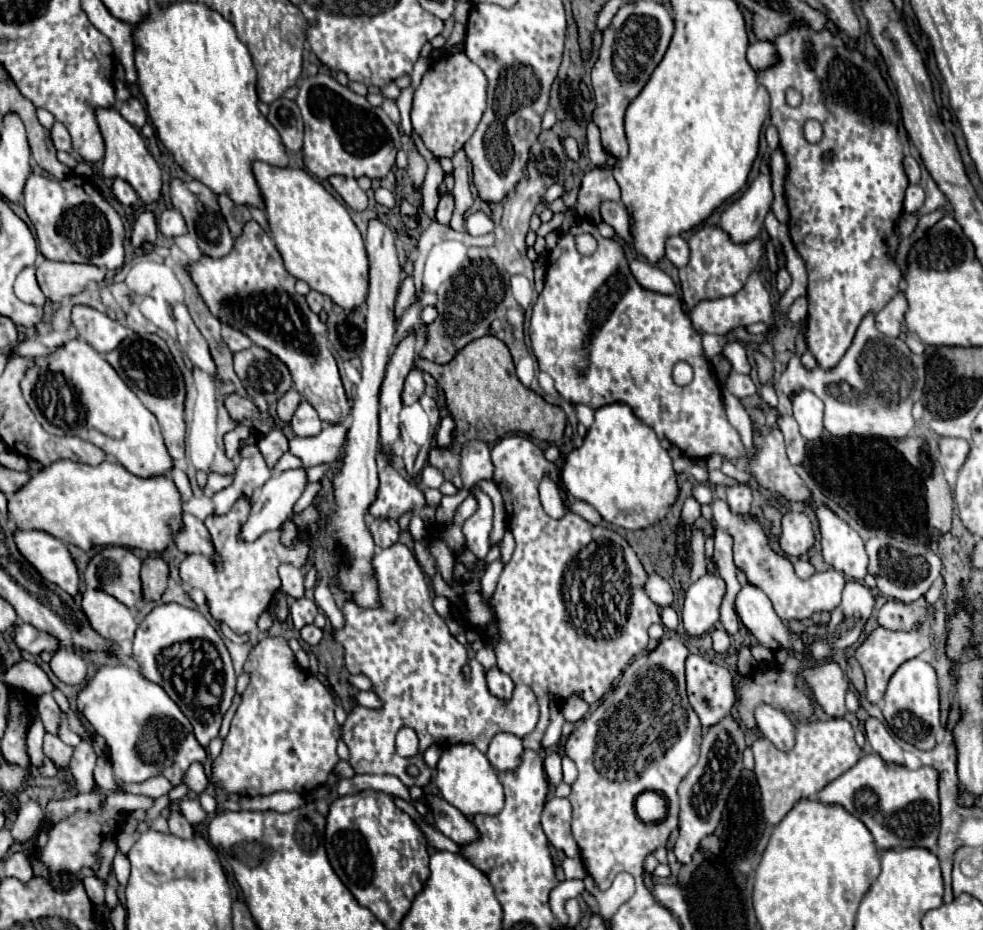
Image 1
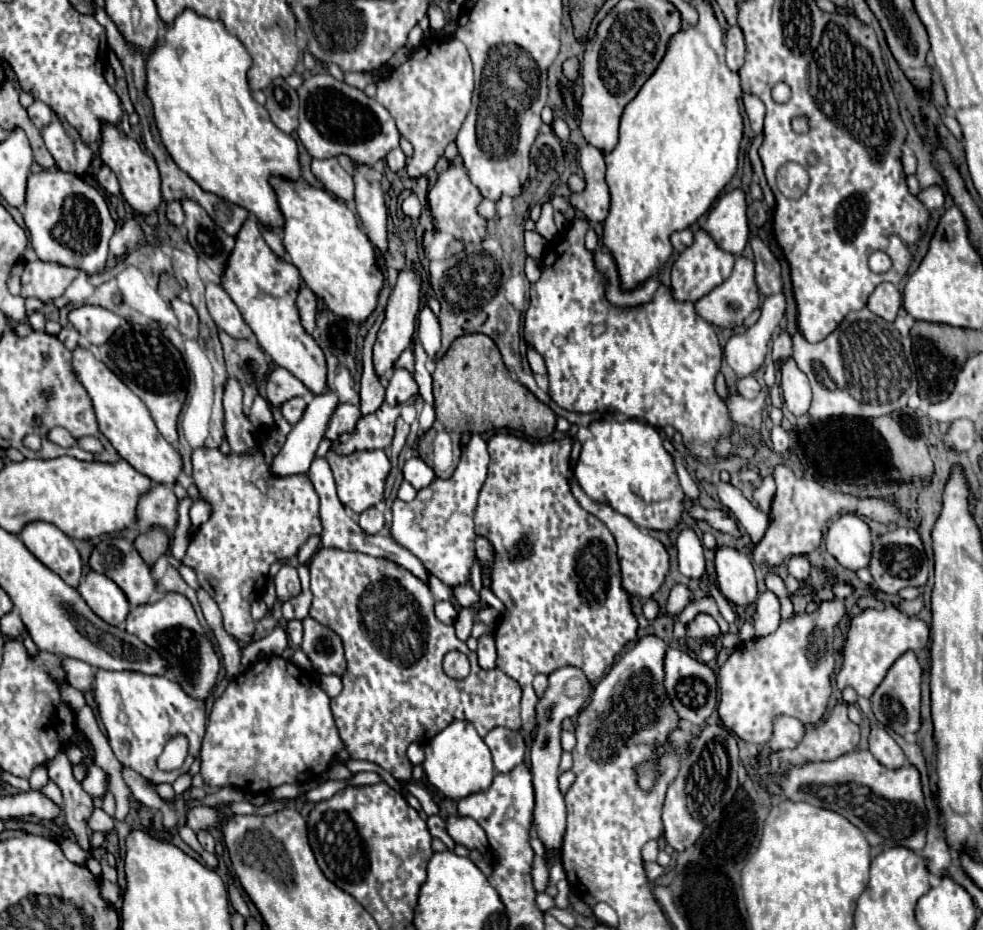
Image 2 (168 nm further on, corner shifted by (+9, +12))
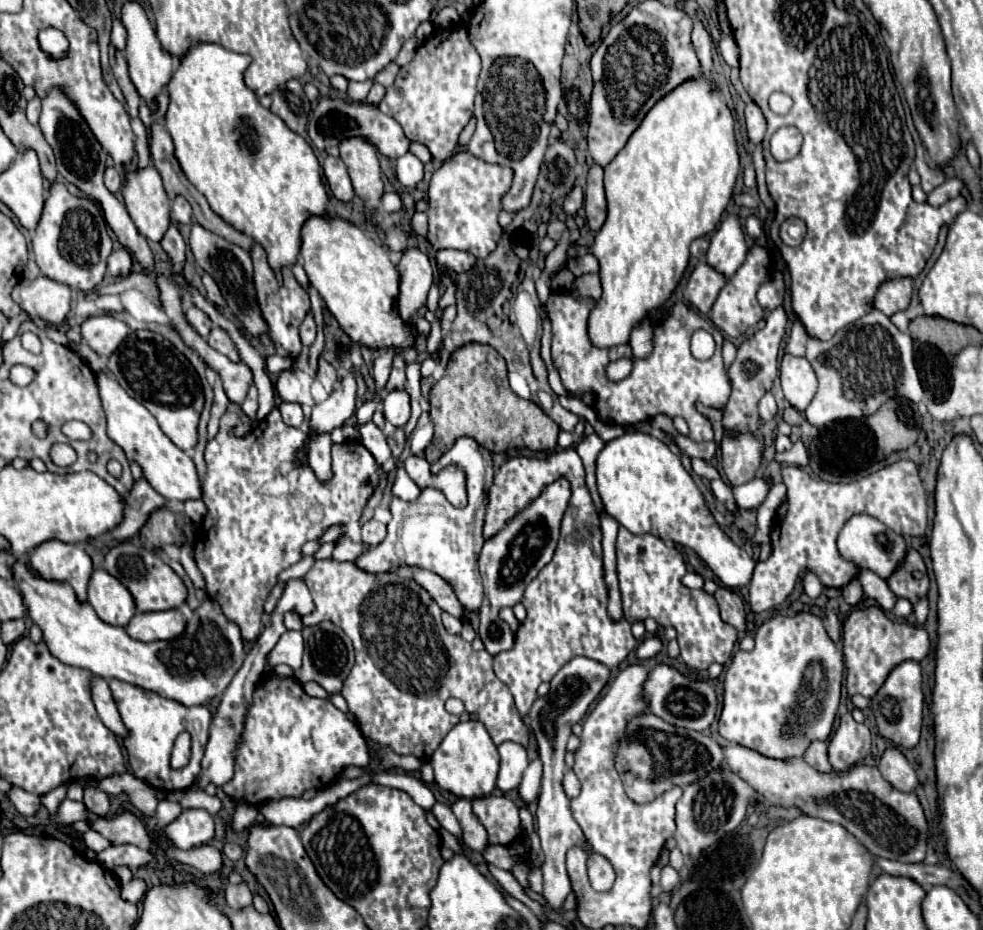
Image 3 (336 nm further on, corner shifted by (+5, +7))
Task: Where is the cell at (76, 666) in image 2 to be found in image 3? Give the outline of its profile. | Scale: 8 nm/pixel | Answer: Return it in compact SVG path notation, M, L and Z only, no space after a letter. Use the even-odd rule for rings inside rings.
M95 677L91 689L93 689L93 703L95 703L95 709L97 709L103 725L107 729L111 729L117 737L121 737L121 739L127 737L127 727L121 721L121 715L117 711L117 705L115 705L115 699L111 695L107 681L101 677Z

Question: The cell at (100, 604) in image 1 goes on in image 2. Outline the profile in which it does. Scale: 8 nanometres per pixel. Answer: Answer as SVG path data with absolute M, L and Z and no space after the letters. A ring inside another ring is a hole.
M89 572L81 584L79 584L79 594L87 602L87 606L107 624L119 626L125 622L129 614L129 602L121 588L109 580L103 574Z

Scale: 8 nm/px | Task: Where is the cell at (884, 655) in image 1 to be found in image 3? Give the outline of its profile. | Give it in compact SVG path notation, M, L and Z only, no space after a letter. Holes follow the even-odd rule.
M879 607L855 609L843 621L843 655L847 665L845 687L849 695L861 693L873 697L887 679L889 671L901 661L921 661L929 651L929 637L923 627L895 623L885 617Z

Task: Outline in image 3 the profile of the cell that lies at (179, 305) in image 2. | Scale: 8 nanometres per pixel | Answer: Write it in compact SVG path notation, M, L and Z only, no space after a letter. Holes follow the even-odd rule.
M189 307L189 309L185 311L185 317L187 317L187 321L193 325L193 329L195 329L203 339L207 339L209 331L211 331L211 319L207 317L207 313L203 313L203 311L197 309L197 307Z

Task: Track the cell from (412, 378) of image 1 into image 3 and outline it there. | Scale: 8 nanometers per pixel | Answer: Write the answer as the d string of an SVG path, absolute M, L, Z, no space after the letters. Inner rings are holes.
M391 391L383 399L383 415L395 427L405 427L411 415L409 395L405 391Z

